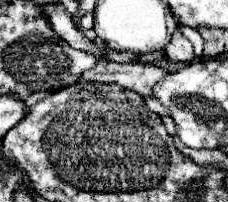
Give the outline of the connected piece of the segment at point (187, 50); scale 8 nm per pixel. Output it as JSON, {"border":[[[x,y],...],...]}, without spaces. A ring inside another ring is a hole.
{"border":[[[175,30],[175,36],[171,38],[171,42],[165,48],[165,54],[173,62],[185,62],[185,64],[189,64],[189,62],[195,60],[193,46],[185,40],[183,34],[179,34],[179,30]]]}

